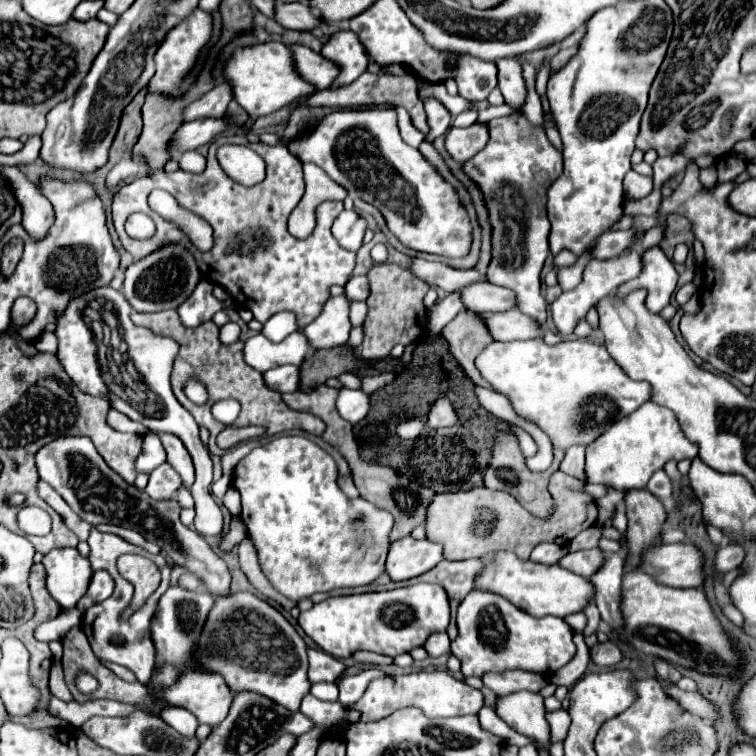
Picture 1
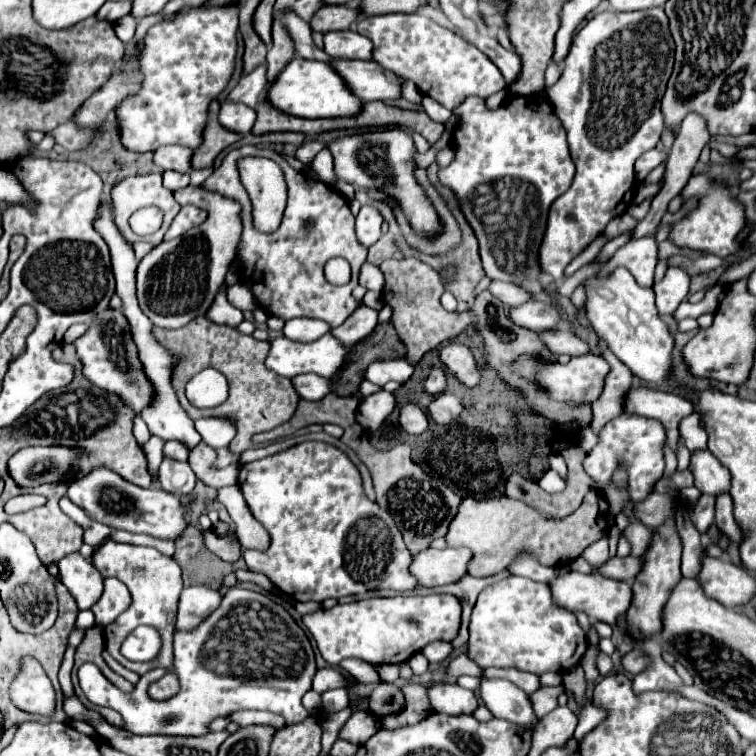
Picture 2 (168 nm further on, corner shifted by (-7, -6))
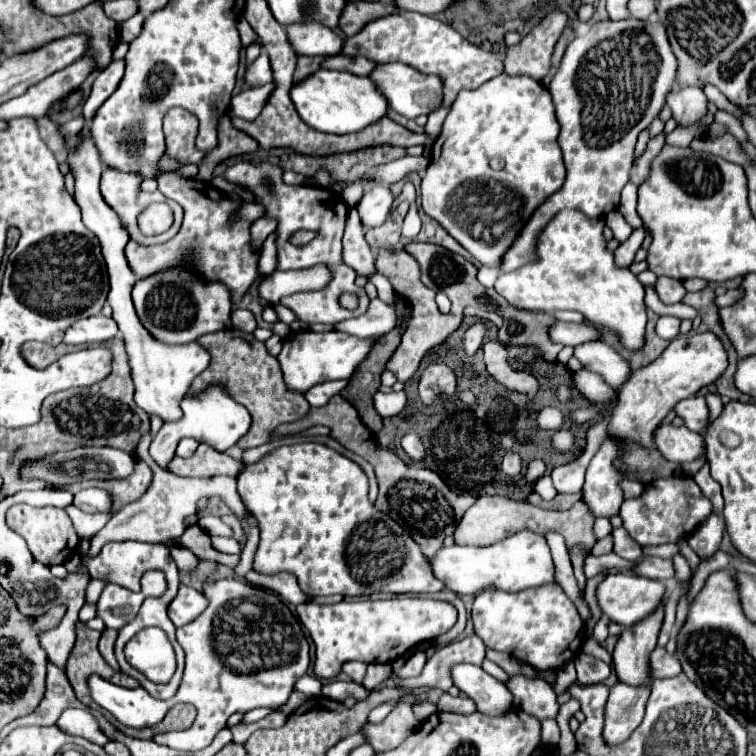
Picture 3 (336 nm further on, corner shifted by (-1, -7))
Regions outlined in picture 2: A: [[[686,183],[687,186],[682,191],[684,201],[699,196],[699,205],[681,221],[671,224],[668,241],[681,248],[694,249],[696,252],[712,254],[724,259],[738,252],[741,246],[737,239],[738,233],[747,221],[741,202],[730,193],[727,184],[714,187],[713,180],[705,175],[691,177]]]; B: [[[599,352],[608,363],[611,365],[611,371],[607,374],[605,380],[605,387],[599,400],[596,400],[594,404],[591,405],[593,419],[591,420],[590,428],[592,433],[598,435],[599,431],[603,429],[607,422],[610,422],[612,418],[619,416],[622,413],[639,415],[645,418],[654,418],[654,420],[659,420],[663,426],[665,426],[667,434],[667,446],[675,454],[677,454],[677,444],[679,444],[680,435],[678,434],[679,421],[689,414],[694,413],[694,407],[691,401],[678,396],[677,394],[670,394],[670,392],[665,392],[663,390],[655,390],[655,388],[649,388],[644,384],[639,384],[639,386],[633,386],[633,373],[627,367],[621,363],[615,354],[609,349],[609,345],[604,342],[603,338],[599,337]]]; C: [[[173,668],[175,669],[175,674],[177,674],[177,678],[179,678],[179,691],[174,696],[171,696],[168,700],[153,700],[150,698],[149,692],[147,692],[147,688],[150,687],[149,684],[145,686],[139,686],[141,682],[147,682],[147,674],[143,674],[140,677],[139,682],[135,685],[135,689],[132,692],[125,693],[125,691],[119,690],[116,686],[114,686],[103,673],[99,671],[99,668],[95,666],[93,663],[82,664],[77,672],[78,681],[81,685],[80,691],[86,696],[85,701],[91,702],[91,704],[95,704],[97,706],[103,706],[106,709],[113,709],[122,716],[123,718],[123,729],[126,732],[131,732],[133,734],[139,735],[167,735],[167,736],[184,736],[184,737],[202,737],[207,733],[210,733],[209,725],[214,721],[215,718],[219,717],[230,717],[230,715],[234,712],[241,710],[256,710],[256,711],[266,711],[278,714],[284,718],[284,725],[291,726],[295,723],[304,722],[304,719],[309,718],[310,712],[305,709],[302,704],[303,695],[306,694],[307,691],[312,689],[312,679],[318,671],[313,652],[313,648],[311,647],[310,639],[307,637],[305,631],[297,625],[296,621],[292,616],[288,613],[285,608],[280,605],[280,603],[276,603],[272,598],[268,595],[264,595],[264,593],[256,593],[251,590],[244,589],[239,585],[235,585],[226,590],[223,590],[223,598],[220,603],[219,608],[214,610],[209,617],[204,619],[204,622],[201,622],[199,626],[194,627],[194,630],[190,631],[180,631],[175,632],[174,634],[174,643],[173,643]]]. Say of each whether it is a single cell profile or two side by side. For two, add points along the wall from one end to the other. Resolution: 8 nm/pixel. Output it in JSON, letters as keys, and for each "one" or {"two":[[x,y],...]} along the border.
{"A":"one","B":{"two":[[630,386],[622,399],[623,412]]},"C":"one"}

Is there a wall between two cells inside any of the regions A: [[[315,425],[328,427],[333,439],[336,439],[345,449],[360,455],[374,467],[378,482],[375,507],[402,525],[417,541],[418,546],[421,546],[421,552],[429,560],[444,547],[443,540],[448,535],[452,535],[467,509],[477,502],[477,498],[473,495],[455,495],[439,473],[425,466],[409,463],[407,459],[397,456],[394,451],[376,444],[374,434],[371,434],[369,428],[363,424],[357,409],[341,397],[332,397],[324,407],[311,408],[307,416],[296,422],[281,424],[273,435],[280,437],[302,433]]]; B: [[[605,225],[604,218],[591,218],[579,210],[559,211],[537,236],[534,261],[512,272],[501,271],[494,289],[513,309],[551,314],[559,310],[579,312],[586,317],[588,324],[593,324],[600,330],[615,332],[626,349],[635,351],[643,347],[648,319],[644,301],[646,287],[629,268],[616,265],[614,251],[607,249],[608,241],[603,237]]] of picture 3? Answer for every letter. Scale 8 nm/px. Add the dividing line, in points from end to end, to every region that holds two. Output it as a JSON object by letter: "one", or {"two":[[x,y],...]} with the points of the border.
{"A":"one","B":"one"}

